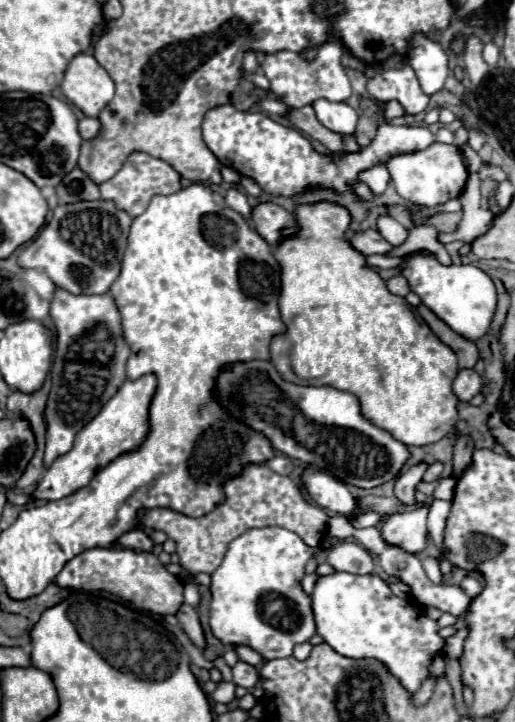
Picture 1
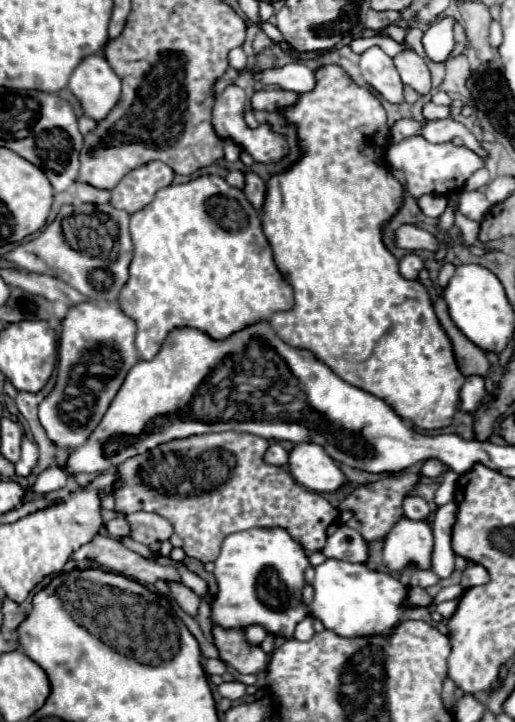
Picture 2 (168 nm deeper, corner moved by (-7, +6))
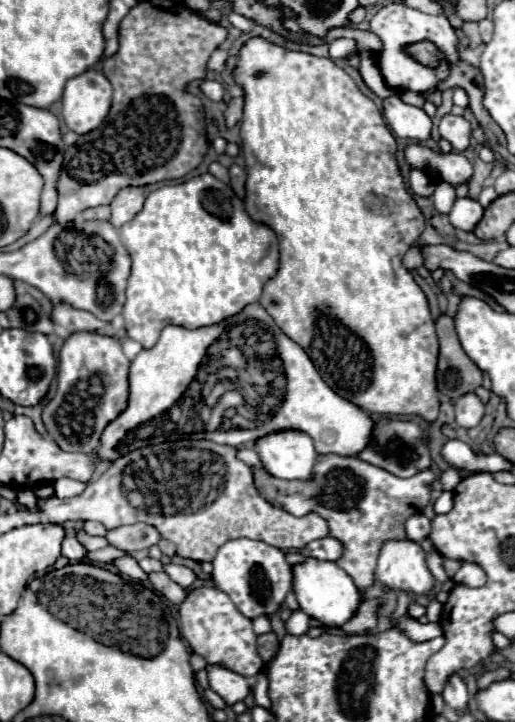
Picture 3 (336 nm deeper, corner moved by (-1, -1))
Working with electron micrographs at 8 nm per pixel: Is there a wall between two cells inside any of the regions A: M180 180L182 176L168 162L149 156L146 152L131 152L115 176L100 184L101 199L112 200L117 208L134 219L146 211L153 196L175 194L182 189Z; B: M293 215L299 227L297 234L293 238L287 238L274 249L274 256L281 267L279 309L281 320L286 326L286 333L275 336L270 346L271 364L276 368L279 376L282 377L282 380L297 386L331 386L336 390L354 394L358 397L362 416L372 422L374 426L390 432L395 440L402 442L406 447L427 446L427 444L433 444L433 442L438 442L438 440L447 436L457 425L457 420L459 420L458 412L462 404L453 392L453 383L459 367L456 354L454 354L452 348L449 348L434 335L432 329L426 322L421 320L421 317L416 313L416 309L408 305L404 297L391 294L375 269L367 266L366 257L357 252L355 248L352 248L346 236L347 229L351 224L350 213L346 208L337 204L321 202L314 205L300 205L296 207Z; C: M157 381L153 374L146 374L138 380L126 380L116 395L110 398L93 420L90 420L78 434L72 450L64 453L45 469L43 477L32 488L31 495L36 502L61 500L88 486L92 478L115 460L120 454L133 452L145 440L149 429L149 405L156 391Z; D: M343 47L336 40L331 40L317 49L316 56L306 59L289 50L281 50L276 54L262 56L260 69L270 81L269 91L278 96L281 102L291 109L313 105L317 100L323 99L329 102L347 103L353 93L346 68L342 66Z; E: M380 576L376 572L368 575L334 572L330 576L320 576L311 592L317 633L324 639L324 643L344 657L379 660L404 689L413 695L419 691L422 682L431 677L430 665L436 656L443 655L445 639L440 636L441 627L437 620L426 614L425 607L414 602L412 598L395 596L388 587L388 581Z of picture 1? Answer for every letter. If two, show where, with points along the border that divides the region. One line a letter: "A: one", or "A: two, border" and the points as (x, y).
A: one
B: one
C: one
D: one
E: one

